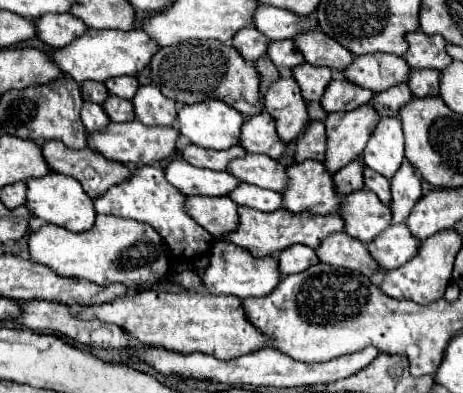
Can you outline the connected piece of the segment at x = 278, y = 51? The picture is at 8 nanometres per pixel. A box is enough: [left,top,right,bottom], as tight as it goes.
[268,40,306,70]

